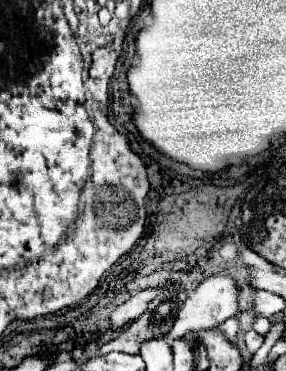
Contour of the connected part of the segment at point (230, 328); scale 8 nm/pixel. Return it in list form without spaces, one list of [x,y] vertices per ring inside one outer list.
[[[235,317],[229,318],[225,322],[223,322],[218,329],[221,329],[226,336],[226,338],[231,341],[232,343],[235,343],[237,333],[239,330],[239,322],[238,319]]]

